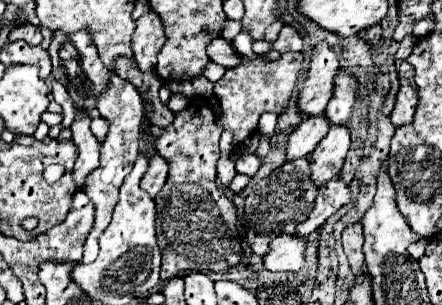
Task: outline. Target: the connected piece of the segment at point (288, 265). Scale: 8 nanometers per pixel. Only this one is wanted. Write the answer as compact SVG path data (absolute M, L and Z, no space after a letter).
M276 236L264 256L264 268L270 272L298 272L304 264L306 240L296 236Z

